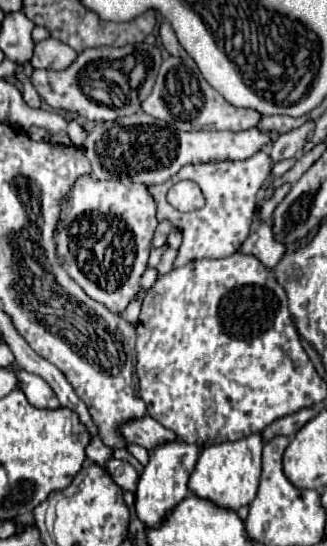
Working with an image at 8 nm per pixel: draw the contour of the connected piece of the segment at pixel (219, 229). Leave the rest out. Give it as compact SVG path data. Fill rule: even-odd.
M259 151L245 161L189 165L189 167L183 167L177 175L173 175L173 179L161 185L145 185L157 203L157 221L167 219L173 223L175 229L183 233L183 251L179 251L173 267L183 267L185 263L191 263L193 259L223 259L233 255L251 233L257 193L261 185L267 181L269 173L271 173L271 159L265 151ZM183 179L191 179L201 187L205 197L205 205L201 209L191 213L181 213L167 203L165 199L167 191L171 189L171 185Z

